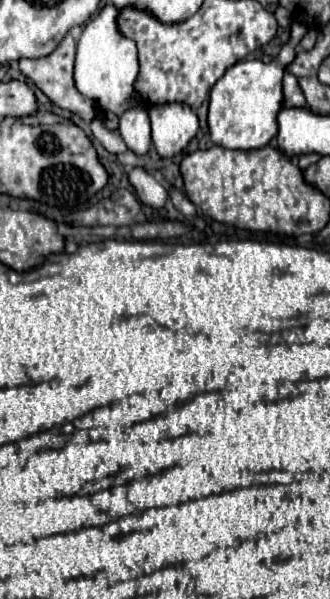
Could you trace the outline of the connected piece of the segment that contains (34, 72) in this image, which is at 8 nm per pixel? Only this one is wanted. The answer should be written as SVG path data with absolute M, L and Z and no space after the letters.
M67 34L67 36L63 38L63 42L57 46L57 50L51 52L49 56L37 58L37 60L19 60L19 70L21 70L53 104L57 104L59 108L77 114L77 116L83 118L85 122L99 120L99 118L101 118L101 108L99 108L93 100L89 100L89 98L85 98L83 94L79 94L77 88L75 88L75 82L73 82L73 60L75 60L75 40L73 40L71 34Z

